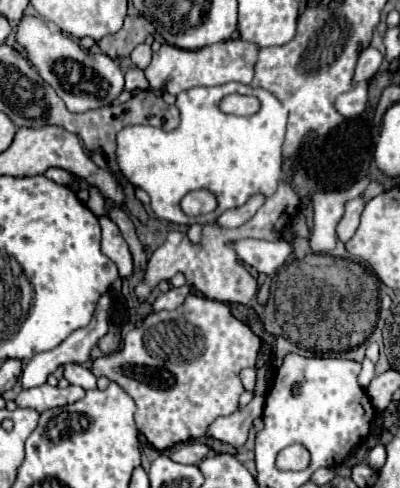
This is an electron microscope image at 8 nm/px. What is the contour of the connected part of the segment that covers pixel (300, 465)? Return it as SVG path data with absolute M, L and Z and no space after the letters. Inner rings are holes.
M291 445L278 456L276 456L276 468L278 470L304 470L306 466L308 466L308 462L310 462L310 458L308 458L308 450L304 448L302 445ZM290 452L290 454L288 454ZM286 458L286 460L284 460ZM280 462L280 464L278 464Z

